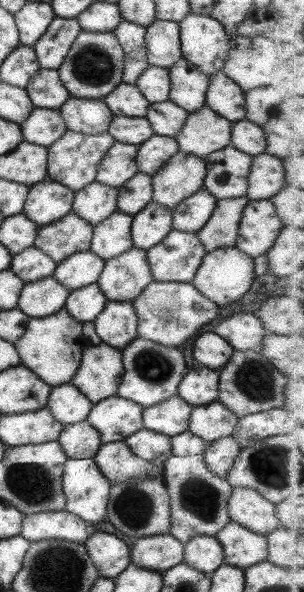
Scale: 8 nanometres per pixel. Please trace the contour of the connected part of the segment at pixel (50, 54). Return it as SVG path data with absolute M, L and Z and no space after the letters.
M53 17L44 34L30 46L39 68L58 70L80 29L76 19Z

